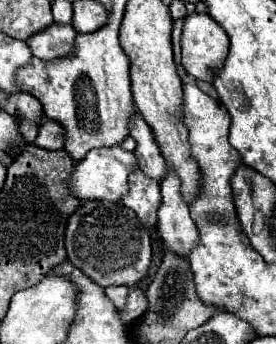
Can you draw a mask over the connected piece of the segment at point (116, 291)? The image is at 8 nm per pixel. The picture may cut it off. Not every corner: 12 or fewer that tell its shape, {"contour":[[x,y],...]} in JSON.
{"contour":[[107,287],[107,299],[117,309],[125,307],[129,287]]}

